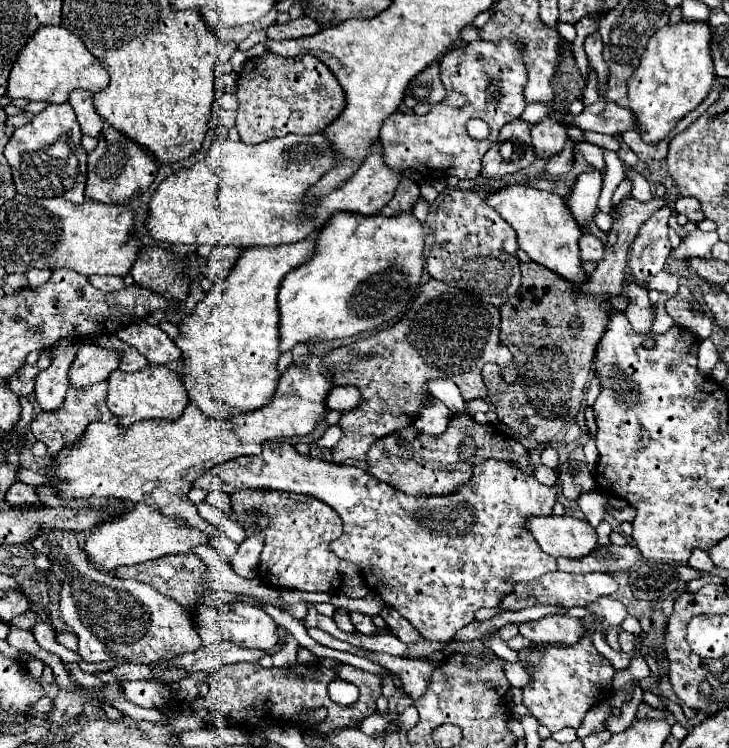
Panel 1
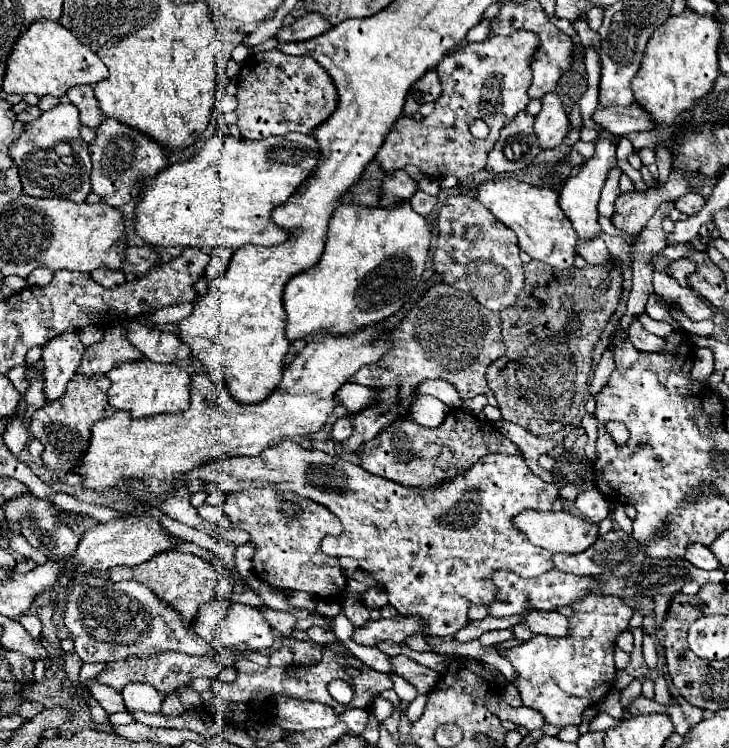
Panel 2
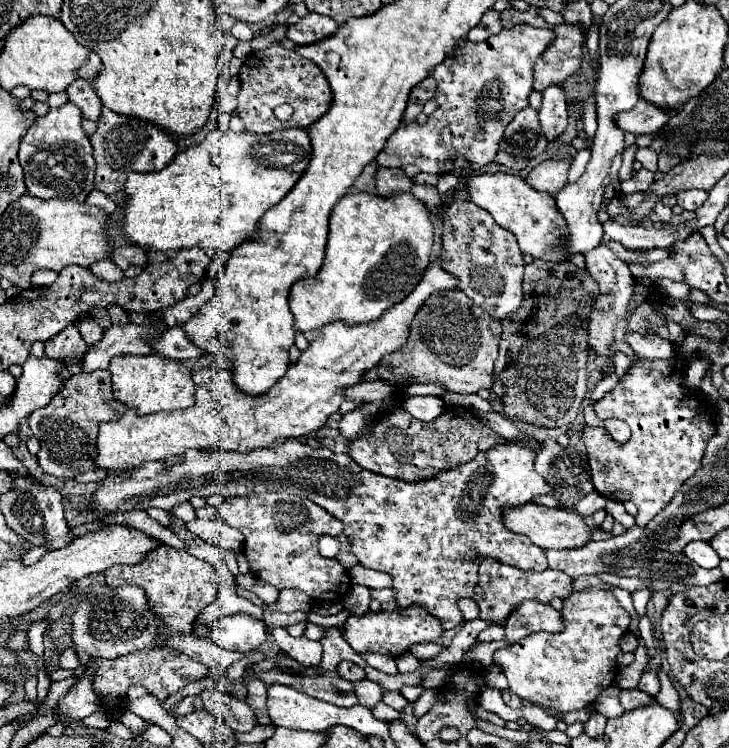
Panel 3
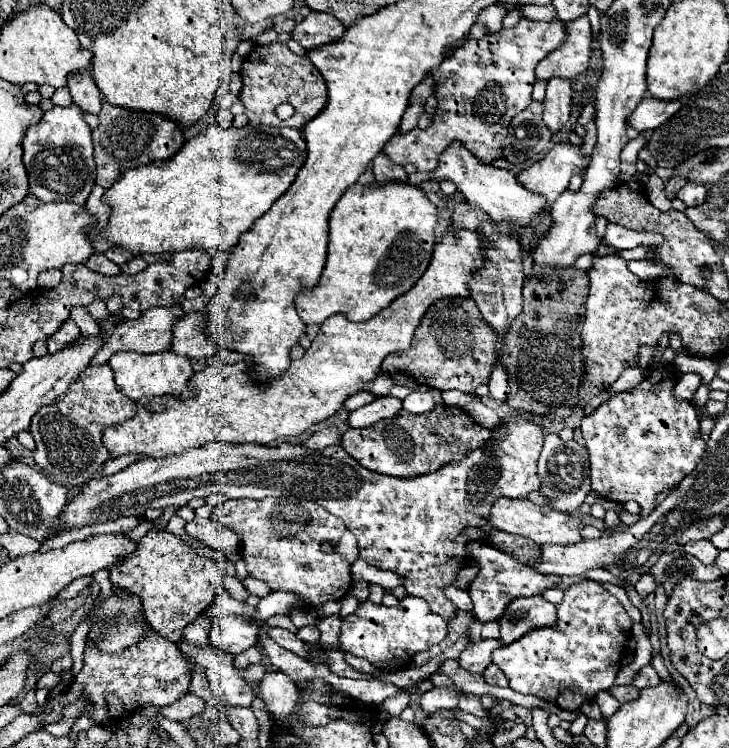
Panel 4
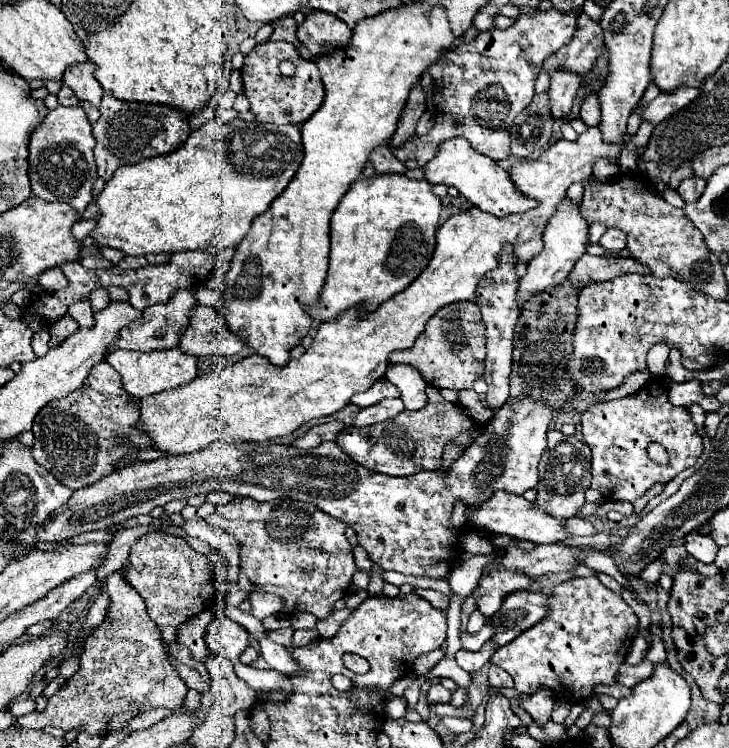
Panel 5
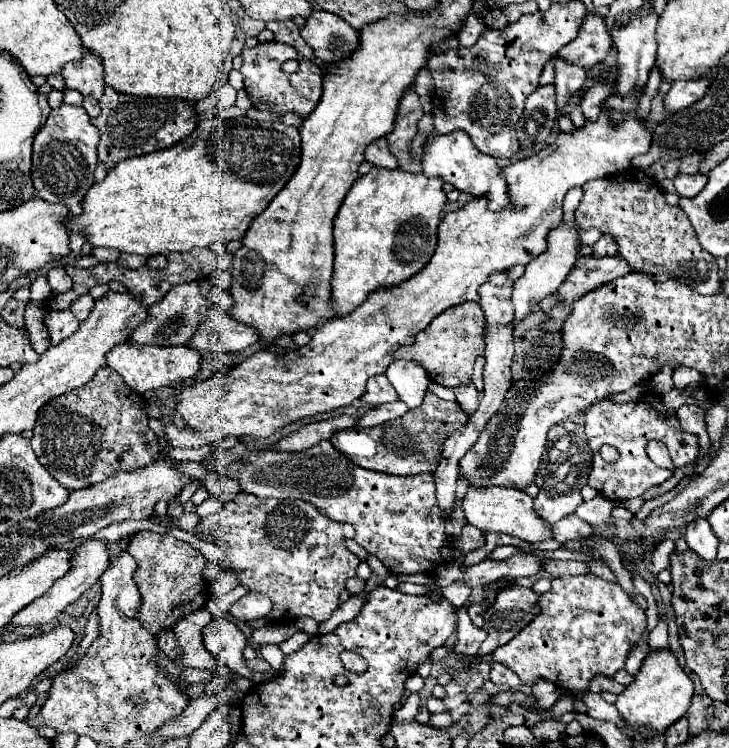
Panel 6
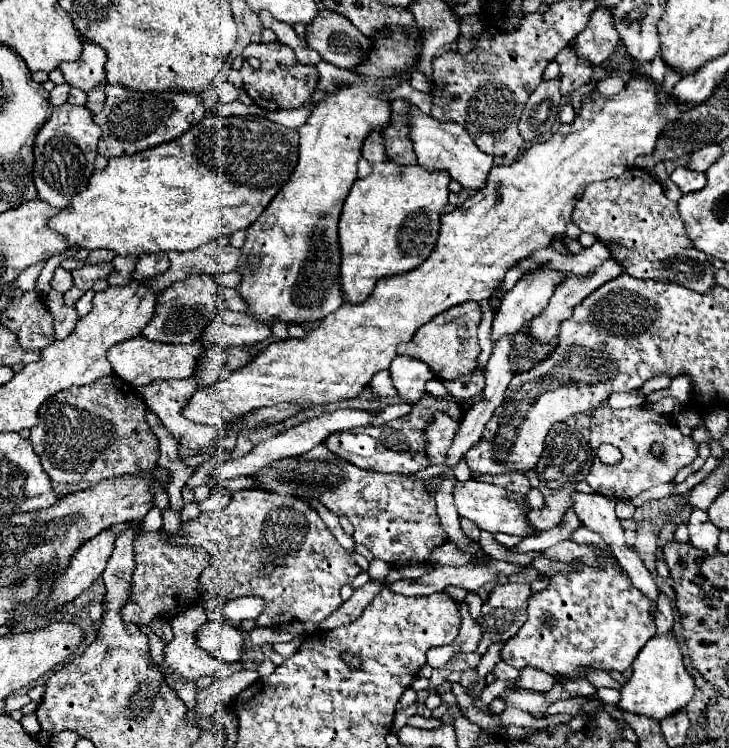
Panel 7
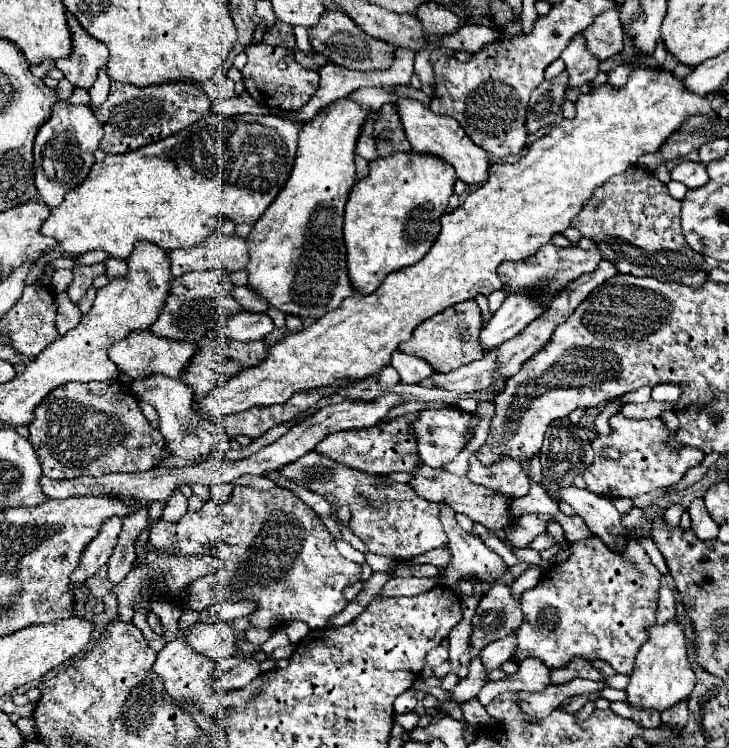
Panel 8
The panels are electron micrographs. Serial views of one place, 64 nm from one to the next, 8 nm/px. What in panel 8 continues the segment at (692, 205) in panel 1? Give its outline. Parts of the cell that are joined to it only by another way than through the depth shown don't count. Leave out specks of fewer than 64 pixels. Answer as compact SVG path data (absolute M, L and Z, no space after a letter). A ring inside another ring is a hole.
M682 162L670 174L672 174L672 180L682 182L688 190L700 188L708 182L706 168L702 164L696 164L696 162Z

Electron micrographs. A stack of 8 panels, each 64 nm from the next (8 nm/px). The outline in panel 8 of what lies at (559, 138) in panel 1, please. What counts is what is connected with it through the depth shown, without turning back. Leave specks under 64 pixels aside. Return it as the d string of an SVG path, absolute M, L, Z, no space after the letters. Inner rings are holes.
M582 34L574 36L566 50L560 54L566 64L566 72L570 76L568 88L578 88L582 84L590 84L598 72L598 60L584 48Z

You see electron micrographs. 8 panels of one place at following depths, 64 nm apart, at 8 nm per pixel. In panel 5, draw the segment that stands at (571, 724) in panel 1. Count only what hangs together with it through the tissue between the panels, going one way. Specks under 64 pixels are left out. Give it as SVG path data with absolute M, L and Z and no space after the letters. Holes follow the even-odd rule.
M596 578L562 582L548 600L552 606L548 620L524 632L512 644L498 648L490 662L504 668L512 676L514 688L522 694L534 694L546 686L560 700L570 704L584 702L594 694L598 684L616 682L618 668L626 660L632 640L638 636L638 616L622 596L602 586Z

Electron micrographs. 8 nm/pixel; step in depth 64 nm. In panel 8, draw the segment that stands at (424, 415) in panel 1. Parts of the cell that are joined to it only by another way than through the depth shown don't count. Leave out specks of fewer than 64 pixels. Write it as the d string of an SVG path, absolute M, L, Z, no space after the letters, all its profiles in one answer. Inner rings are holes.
M400 350L392 354L392 368L400 374L402 384L420 384L422 380L430 378L434 372L426 360L402 354Z

